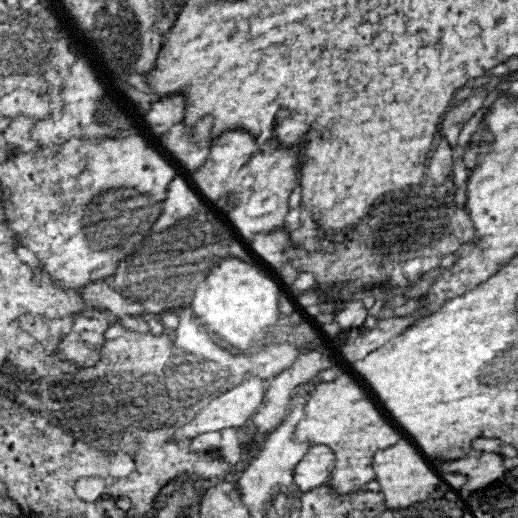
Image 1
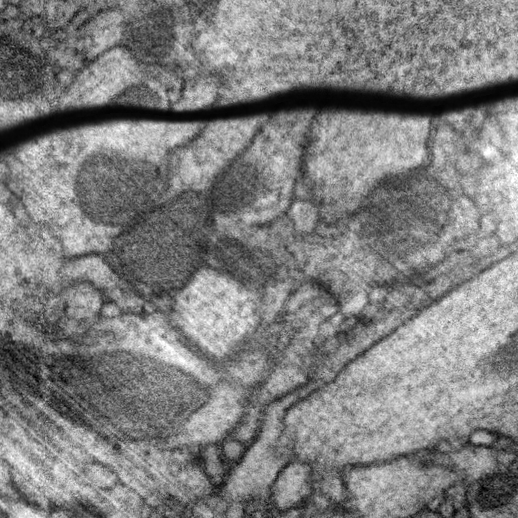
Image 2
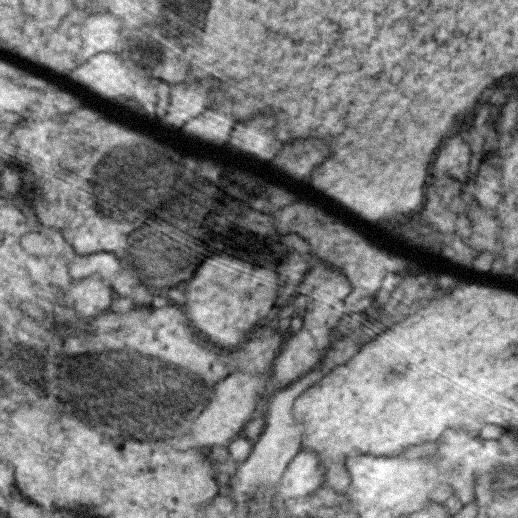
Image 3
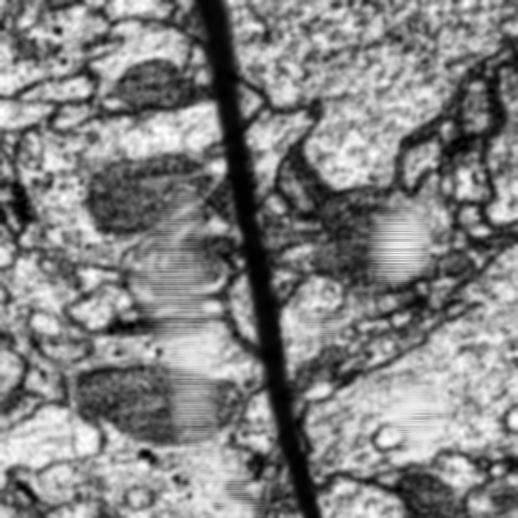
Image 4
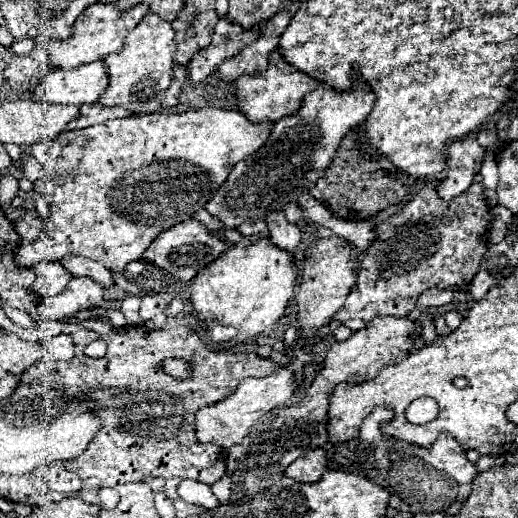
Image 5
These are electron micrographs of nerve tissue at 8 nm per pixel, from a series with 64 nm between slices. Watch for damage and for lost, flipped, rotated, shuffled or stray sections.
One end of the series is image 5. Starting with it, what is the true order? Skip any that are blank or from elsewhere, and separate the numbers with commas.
5, 4, 3, 2, 1

